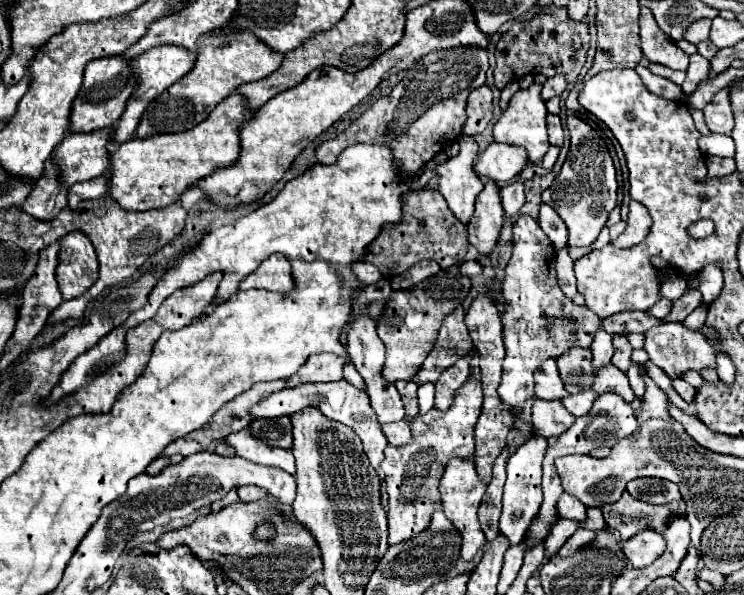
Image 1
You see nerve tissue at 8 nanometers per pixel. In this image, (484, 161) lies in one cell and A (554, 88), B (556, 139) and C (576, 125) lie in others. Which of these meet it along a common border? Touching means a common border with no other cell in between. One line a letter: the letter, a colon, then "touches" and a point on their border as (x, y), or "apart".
A: apart
B: apart
C: apart

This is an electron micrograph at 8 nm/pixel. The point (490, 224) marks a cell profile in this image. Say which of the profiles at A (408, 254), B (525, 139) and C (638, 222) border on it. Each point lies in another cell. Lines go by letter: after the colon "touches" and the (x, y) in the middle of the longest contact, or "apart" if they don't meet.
A: touches (467, 235)
B: apart
C: apart

